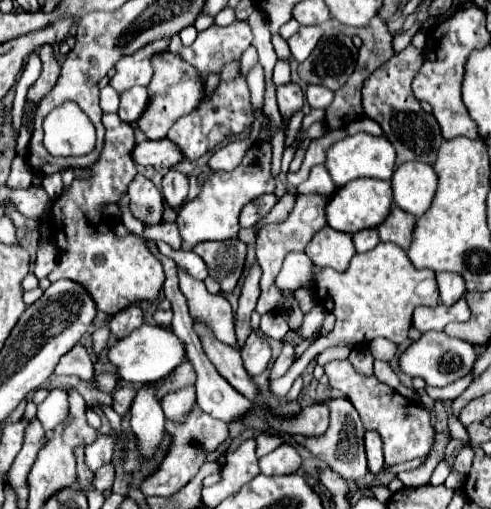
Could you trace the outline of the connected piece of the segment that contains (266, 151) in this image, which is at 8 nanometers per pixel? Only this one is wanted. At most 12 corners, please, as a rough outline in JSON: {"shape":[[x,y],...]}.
{"shape":[[254,143],[178,209],[182,249],[236,239],[242,207],[274,193],[272,145]]}

